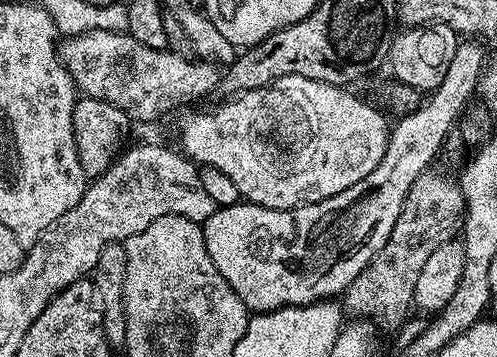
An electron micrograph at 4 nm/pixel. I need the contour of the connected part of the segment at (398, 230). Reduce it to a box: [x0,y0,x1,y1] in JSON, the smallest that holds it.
[342,170,464,334]

